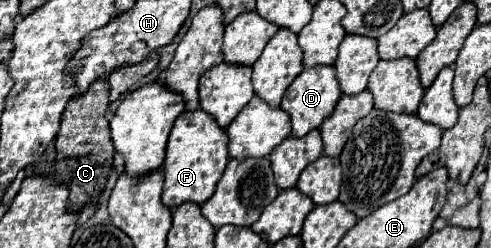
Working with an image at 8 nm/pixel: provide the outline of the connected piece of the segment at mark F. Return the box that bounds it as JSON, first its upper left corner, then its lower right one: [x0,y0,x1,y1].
[162,111,228,209]

